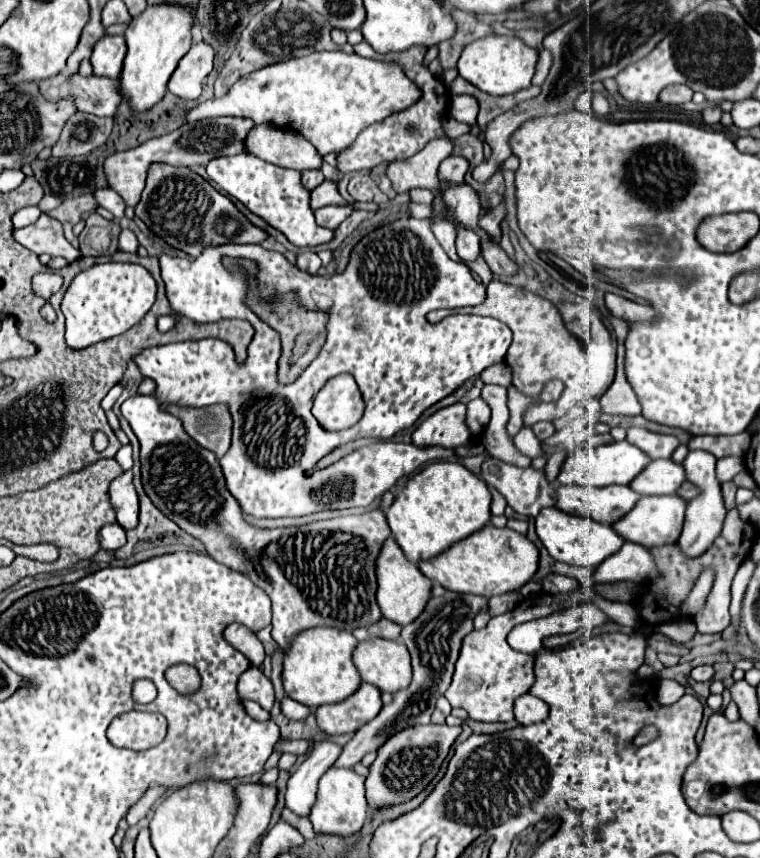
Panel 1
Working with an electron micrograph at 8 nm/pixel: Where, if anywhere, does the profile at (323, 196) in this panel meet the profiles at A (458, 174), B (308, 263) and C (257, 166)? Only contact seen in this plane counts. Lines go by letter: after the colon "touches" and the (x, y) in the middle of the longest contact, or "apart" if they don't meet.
A: apart
B: apart
C: touches (310, 202)

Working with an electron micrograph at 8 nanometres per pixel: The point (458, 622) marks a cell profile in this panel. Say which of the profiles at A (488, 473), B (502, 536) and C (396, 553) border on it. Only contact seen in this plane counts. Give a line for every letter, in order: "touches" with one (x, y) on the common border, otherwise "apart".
A: apart
B: touches (467, 593)
C: touches (420, 614)

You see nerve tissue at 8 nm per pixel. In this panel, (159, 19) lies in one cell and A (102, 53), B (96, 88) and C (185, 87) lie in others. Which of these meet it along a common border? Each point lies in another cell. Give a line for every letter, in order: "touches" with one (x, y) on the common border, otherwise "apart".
A: touches (125, 55)
B: touches (120, 90)
C: touches (177, 64)

